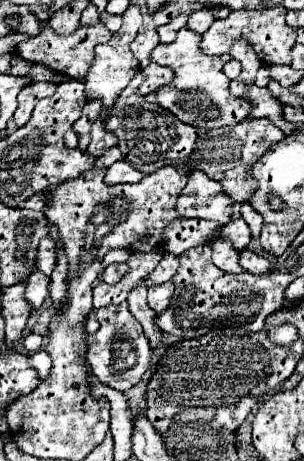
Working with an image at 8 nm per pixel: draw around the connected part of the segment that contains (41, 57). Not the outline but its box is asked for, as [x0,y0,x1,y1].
[17,21,109,79]

